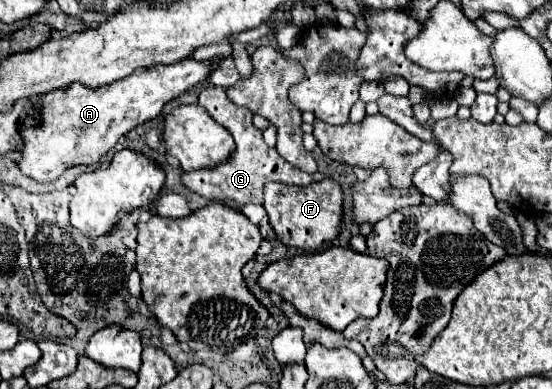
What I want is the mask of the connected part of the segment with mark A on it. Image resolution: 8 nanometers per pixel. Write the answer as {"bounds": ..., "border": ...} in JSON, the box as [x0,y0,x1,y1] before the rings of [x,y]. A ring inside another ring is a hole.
{"bounds":[18,58,210,182],"border":[[[186,58],[170,66],[136,70],[128,78],[116,80],[108,86],[86,88],[76,82],[66,90],[54,90],[44,94],[40,98],[42,126],[22,126],[20,130],[24,138],[22,158],[18,162],[20,170],[38,182],[48,182],[56,180],[66,168],[72,168],[76,164],[96,164],[102,156],[108,154],[110,148],[114,148],[114,144],[124,134],[128,134],[138,124],[156,118],[166,102],[206,80],[210,70],[210,62]]]}

